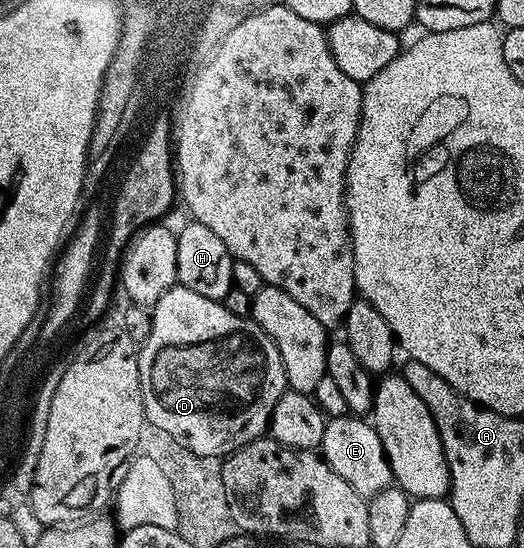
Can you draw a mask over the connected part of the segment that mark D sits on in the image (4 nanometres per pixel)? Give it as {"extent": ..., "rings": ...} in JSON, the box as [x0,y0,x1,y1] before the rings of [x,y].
{"extent":[138,286,288,458],"rings":[[[173,286],[169,292],[162,294],[162,298],[158,298],[158,302],[150,313],[152,318],[150,334],[138,348],[140,353],[138,370],[140,371],[145,421],[167,432],[171,437],[184,441],[190,451],[200,456],[223,458],[229,456],[231,452],[237,452],[242,446],[261,439],[269,431],[272,411],[278,398],[288,388],[282,358],[278,354],[278,346],[274,346],[274,342],[265,334],[262,326],[249,317],[230,314],[230,310],[226,310],[226,306],[221,301],[202,298],[202,294],[194,294],[194,290],[183,286]]]}

